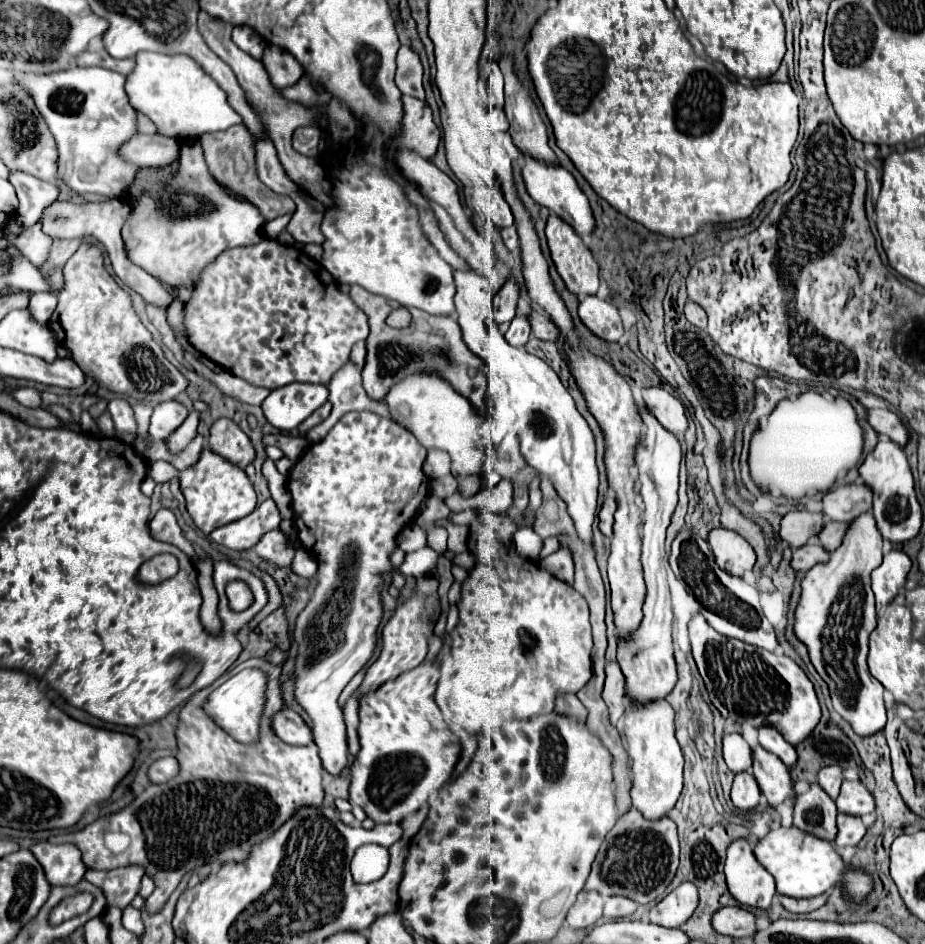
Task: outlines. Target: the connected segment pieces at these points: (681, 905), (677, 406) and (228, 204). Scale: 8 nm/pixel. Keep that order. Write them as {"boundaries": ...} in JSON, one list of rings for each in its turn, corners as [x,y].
{"boundaries":[[[[682,883],[650,909],[650,923],[662,927],[678,927],[690,919],[696,905],[698,905],[698,893],[694,885]]],[[[662,387],[644,389],[644,401],[648,409],[656,415],[656,419],[674,435],[684,435],[688,429],[688,417],[684,413],[684,405],[680,399],[664,391]]],[[[198,141],[194,145],[182,147],[182,161],[178,167],[178,175],[174,181],[166,183],[168,197],[176,197],[178,193],[192,193],[200,197],[206,205],[210,205],[210,213],[202,211],[190,217],[174,217],[170,215],[170,207],[156,197],[142,193],[138,201],[132,205],[132,213],[128,215],[126,227],[122,227],[122,237],[126,243],[128,259],[140,265],[146,273],[174,285],[192,289],[198,281],[198,273],[218,257],[224,249],[238,245],[252,245],[264,239],[262,233],[262,215],[252,203],[236,201],[214,181],[214,177],[206,169],[206,161],[202,157],[202,147]]]]}

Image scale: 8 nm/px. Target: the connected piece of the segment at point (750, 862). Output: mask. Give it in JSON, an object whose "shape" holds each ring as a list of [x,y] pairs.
{"shape":[[[738,839],[730,845],[724,873],[728,889],[738,903],[758,909],[770,907],[772,895],[776,893],[774,879],[756,861],[748,841]]]}

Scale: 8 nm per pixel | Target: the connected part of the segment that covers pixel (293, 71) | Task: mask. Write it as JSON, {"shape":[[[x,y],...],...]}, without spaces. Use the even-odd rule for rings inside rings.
{"shape":[[[276,45],[266,47],[262,63],[264,63],[266,71],[270,73],[270,79],[282,89],[298,83],[298,79],[304,73],[302,65],[290,53],[286,53],[284,49],[278,49]]]}

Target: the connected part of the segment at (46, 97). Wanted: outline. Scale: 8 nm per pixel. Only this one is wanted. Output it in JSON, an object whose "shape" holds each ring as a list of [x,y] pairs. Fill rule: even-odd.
{"shape":[[[74,67],[74,69],[54,71],[54,73],[24,73],[16,77],[16,83],[22,89],[26,89],[36,109],[44,117],[50,133],[56,139],[58,177],[82,195],[96,193],[96,195],[106,195],[106,197],[120,197],[120,193],[134,181],[134,175],[138,171],[138,167],[126,165],[126,161],[122,161],[116,155],[118,145],[122,145],[132,135],[136,135],[136,111],[132,109],[124,91],[126,77],[102,67],[84,67],[84,69]]]}

